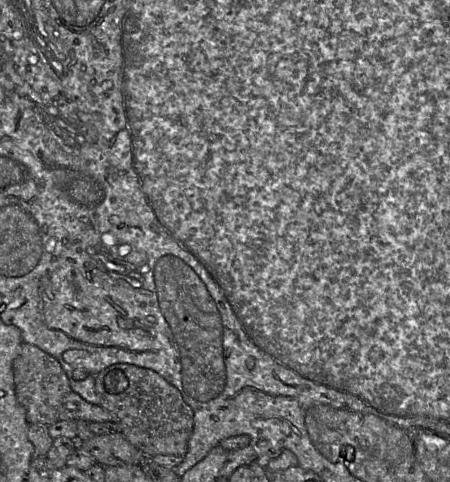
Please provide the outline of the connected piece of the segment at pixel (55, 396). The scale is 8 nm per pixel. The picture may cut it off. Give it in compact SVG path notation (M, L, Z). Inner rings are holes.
M23 342L13 361L15 394L25 408L29 424L51 425L62 420L84 420L107 425L119 431L118 419L99 405L85 401L70 387L68 378L60 363L50 354L33 344Z

